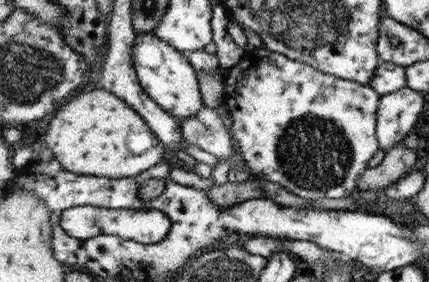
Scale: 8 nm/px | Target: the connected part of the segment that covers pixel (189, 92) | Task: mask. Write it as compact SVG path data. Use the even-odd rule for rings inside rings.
M139 32L135 46L135 67L145 91L179 121L187 120L205 108L196 67L193 67L190 59L185 58L184 52L155 32Z

